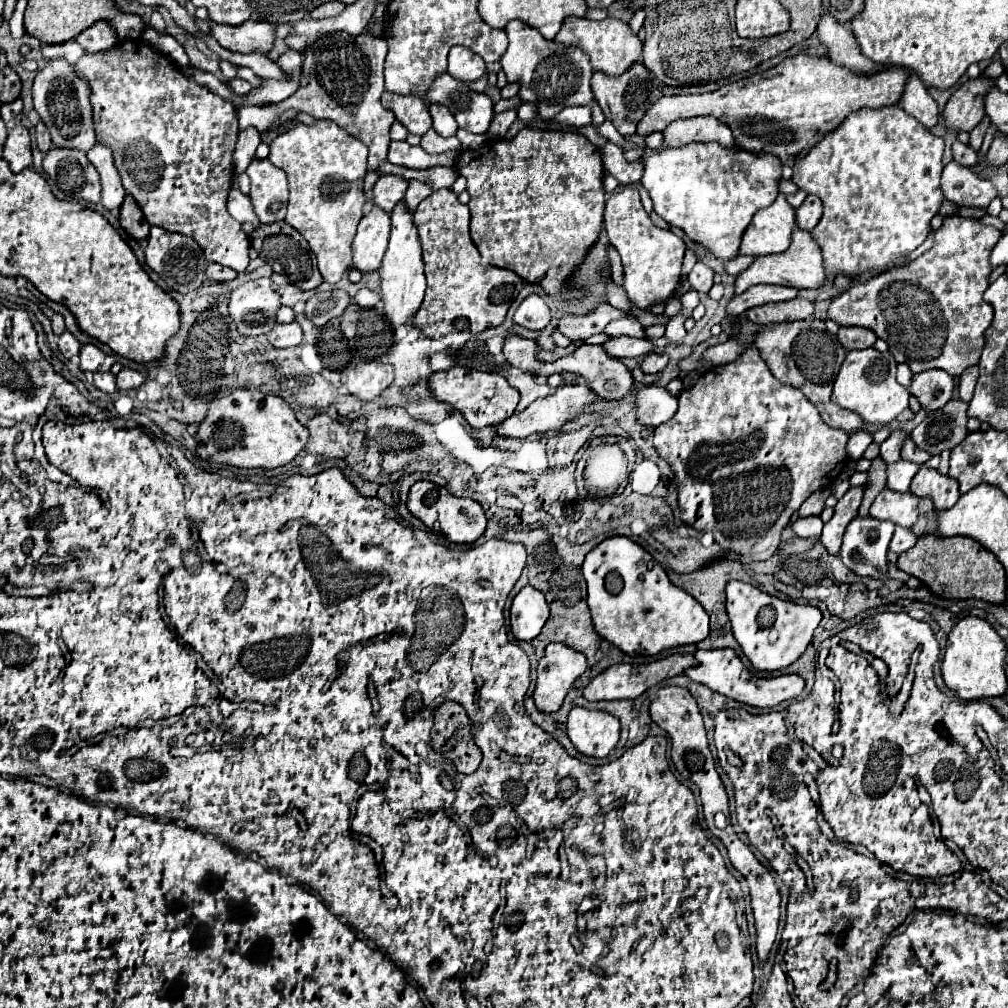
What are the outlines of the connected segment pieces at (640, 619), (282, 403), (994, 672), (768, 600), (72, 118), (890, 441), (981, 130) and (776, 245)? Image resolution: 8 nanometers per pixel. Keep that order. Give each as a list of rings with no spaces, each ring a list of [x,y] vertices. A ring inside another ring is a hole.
[[[609,537],[591,549],[583,563],[583,577],[587,581],[587,603],[595,631],[627,655],[657,655],[663,649],[699,643],[709,635],[709,615],[699,601],[675,587],[663,567],[653,563],[653,557],[627,537]]]
[[[241,389],[209,403],[209,413],[199,425],[195,439],[197,455],[201,459],[235,467],[275,469],[291,463],[305,449],[309,441],[309,429],[297,421],[285,399]]]
[[[965,617],[949,633],[941,673],[947,687],[953,689],[957,697],[963,701],[1005,695],[1007,691],[1005,655],[1007,655],[1007,645],[997,635],[991,623],[979,617]]]
[[[743,581],[727,583],[727,615],[739,647],[759,671],[779,671],[797,661],[811,643],[813,631],[821,621],[821,611],[817,607],[777,599]]]
[[[65,57],[49,59],[43,69],[39,69],[33,83],[33,105],[41,121],[47,125],[55,147],[71,147],[79,151],[89,151],[95,145],[95,127],[93,127],[93,109],[91,109],[91,87],[87,79],[79,77],[71,63]]]
[[[893,431],[883,443],[881,443],[881,459],[885,461],[885,463],[895,463],[895,461],[899,461],[901,457],[899,457],[899,449],[901,449],[901,445],[903,445],[903,441],[907,439],[909,435],[907,433],[903,433],[903,431]]]
[[[985,115],[983,121],[981,121],[973,131],[971,131],[971,141],[969,141],[969,145],[971,145],[975,151],[979,151],[981,143],[983,143],[983,137],[985,137],[985,133],[987,133],[989,127],[991,127],[991,121],[989,121],[989,117]]]
[[[779,193],[775,203],[759,209],[745,229],[739,245],[739,255],[771,255],[783,253],[791,243],[795,229],[795,209]]]

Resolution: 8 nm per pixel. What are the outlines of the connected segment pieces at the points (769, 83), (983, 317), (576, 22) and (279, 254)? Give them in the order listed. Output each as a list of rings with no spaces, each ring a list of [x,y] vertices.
[[[795,55],[759,75],[725,85],[713,93],[657,99],[639,121],[637,135],[647,137],[655,131],[665,131],[669,123],[679,119],[713,115],[731,127],[737,145],[745,151],[769,151],[785,165],[793,165],[795,159],[803,157],[799,155],[803,149],[807,153],[825,133],[837,129],[849,113],[863,107],[879,109],[885,105],[895,105],[901,97],[905,79],[907,73],[901,67],[887,67],[873,77],[863,77],[847,67],[829,63],[825,55]]]
[[[957,215],[945,217],[941,229],[935,231],[933,247],[927,253],[903,267],[885,271],[865,283],[853,283],[847,291],[833,297],[827,319],[835,321],[841,327],[857,325],[875,331],[879,339],[891,345],[891,355],[895,357],[895,361],[907,363],[913,373],[937,367],[953,377],[961,375],[967,367],[979,363],[983,351],[983,333],[993,319],[993,309],[989,303],[983,301],[983,293],[989,285],[987,275],[991,273],[989,253],[999,237],[999,229],[981,225],[977,219],[965,219]]]
[[[569,17],[563,21],[559,33],[553,39],[555,43],[579,47],[589,55],[593,71],[603,71],[605,75],[623,75],[625,69],[629,69],[635,61],[641,61],[643,43],[633,35],[627,27],[627,23],[619,19],[603,19],[603,21],[591,21],[585,17]]]
[[[277,221],[277,223],[271,223],[271,225],[259,225],[251,235],[251,247],[259,253],[259,257],[269,263],[273,267],[275,273],[279,275],[285,275],[289,279],[291,285],[299,287],[301,291],[307,291],[307,289],[315,289],[321,285],[321,275],[319,275],[319,269],[317,269],[317,261],[315,261],[315,255],[311,253],[307,241],[301,237],[301,233],[297,229],[293,229],[291,225],[287,225],[285,221]]]

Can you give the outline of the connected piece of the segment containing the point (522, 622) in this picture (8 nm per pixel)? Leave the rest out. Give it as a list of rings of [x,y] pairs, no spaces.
[[[523,587],[509,609],[509,621],[511,621],[511,633],[519,641],[531,641],[535,639],[545,621],[549,617],[549,605],[541,591],[533,587]]]

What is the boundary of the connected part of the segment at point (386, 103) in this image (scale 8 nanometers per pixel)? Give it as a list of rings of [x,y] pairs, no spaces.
[[[383,93],[381,103],[385,109],[391,109],[397,117],[397,121],[407,127],[409,133],[425,135],[431,129],[431,115],[427,109],[425,99],[417,97],[403,97],[397,93]]]

